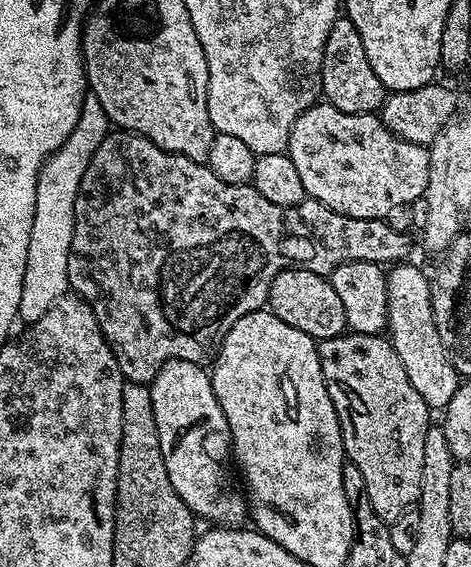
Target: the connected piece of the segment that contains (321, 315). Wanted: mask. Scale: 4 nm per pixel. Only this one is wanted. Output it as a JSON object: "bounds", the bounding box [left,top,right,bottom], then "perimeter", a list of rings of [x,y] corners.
{"bounds":[267,268,348,342],"perimeter":[[[285,268],[276,275],[270,286],[267,307],[282,318],[282,322],[294,326],[294,330],[302,330],[302,334],[310,334],[317,342],[343,336],[348,328],[346,309],[342,307],[331,279],[305,268]]]}

